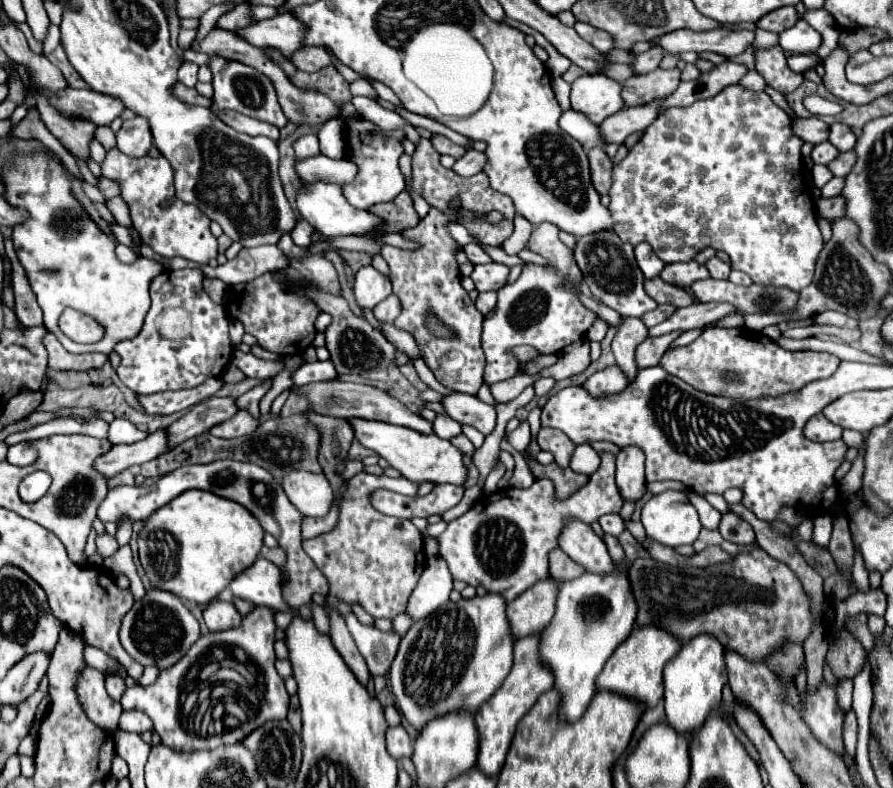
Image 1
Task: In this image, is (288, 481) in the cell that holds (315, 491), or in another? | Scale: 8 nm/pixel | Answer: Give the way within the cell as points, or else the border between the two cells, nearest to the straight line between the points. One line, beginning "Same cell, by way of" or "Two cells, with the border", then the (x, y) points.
Same cell, by way of (311, 497)

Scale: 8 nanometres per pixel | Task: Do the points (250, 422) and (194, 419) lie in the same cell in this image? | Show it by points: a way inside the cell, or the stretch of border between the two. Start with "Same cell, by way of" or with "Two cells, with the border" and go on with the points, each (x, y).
Two cells, with the border (209, 432), (214, 425), (230, 419), (239, 410)

